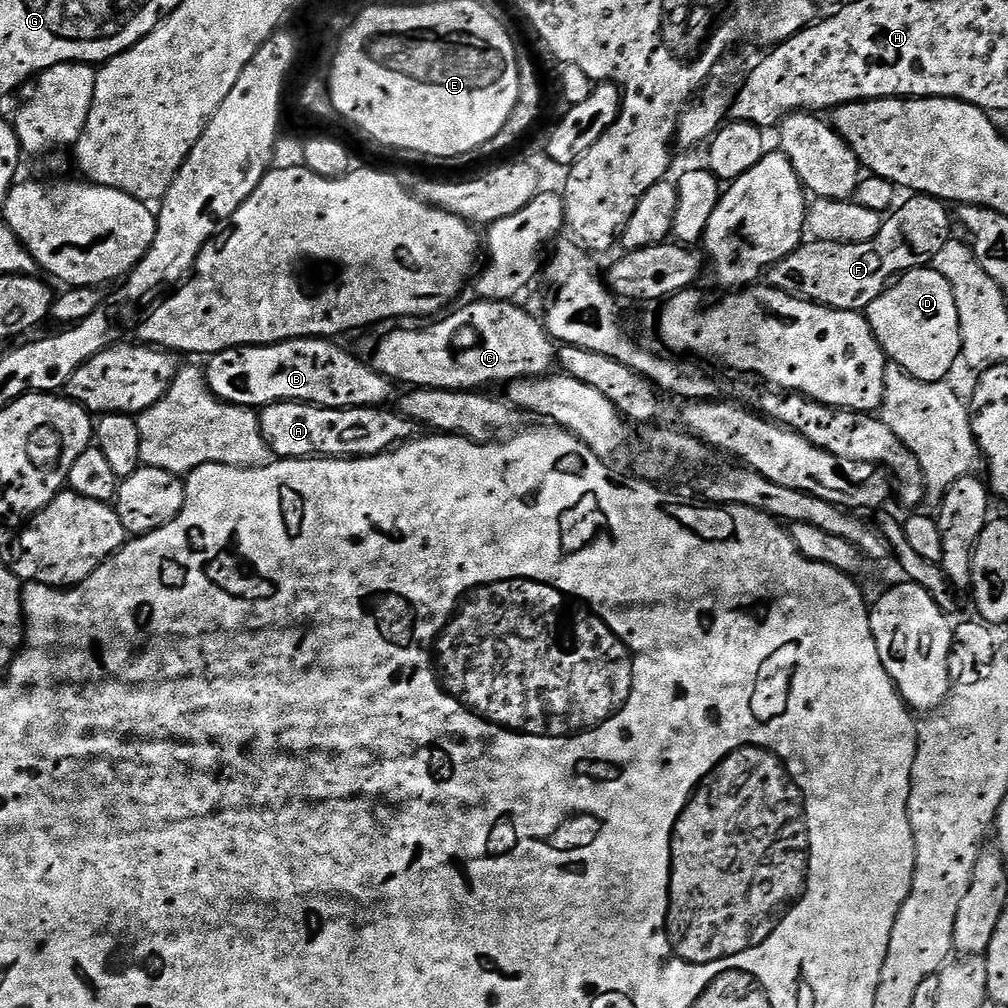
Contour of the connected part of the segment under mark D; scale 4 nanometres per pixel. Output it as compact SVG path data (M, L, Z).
M932 266L903 273L895 283L885 288L881 296L870 302L866 315L891 363L922 382L944 382L949 379L952 367L962 356L960 319L950 282L946 282L946 278Z

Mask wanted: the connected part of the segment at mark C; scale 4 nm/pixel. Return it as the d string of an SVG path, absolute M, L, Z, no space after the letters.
M473 299L473 304L461 303L455 310L449 311L447 314L441 315L429 328L400 328L404 326L396 326L393 332L388 332L376 344L376 349L370 355L370 363L374 370L378 370L378 374L382 374L386 378L390 378L397 385L411 386L412 388L445 388L446 390L480 390L485 386L483 384L500 384L507 385L510 380L517 380L523 376L546 376L553 371L554 365L557 363L556 350L557 345L548 334L548 329L544 327L539 319L536 320L524 308L519 308L519 303L509 302L506 300L481 300Z

